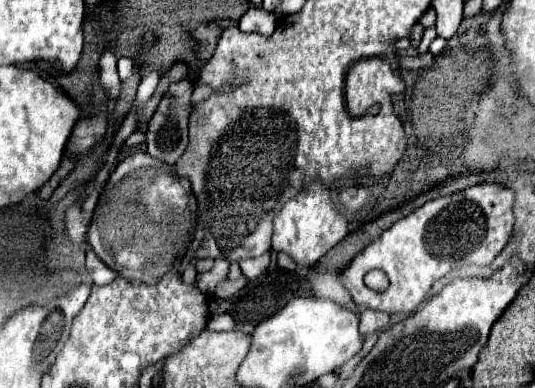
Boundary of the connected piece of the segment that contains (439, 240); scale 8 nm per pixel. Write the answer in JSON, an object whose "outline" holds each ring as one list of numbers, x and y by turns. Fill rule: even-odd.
{"outline":[[495,182,477,184,451,196,429,200,409,216,397,220,379,240,359,252,341,272,341,284,351,292,357,310,371,308,387,314,413,314,431,286,449,270,463,264,489,266,495,260,511,236,513,204,515,192],[373,268,387,274,389,288,385,292,375,292,365,286,363,276]]}

